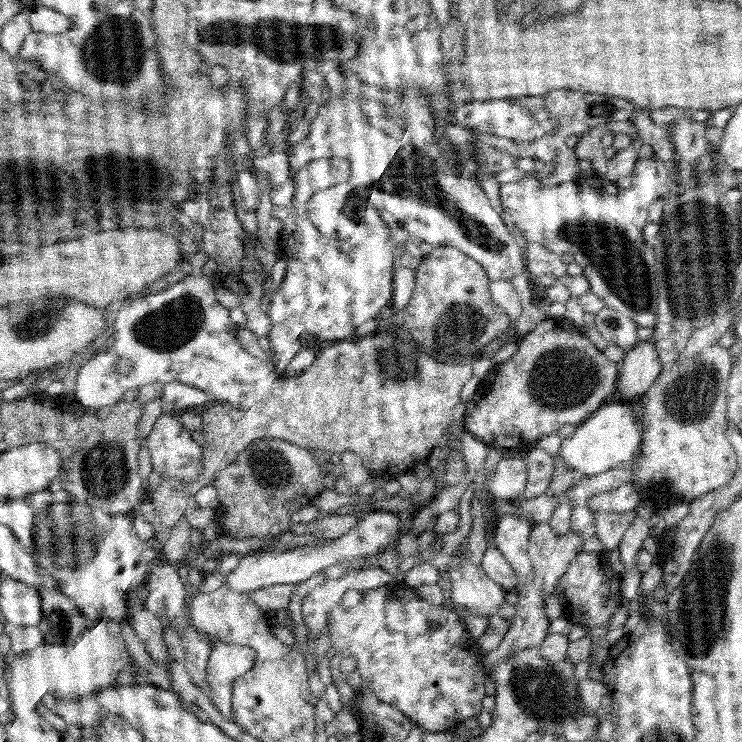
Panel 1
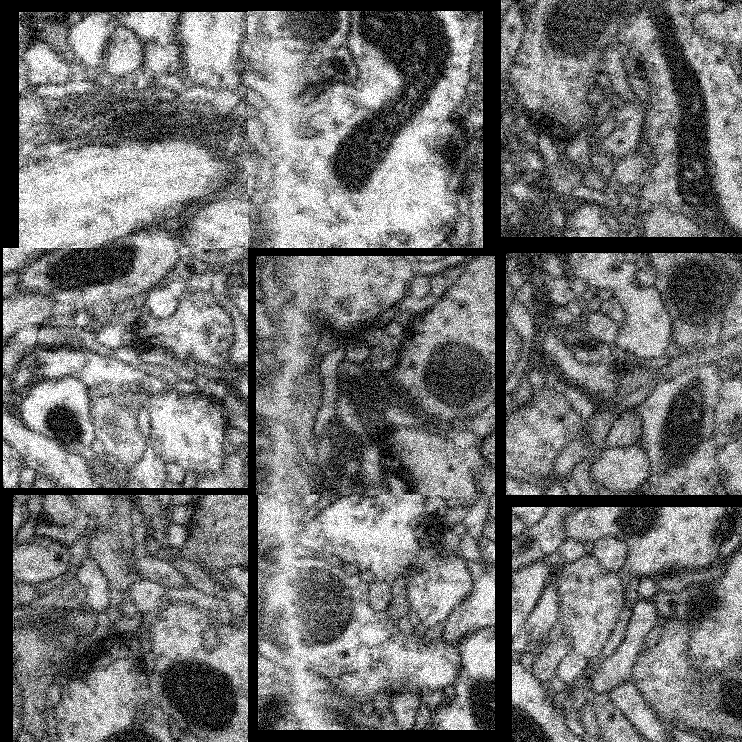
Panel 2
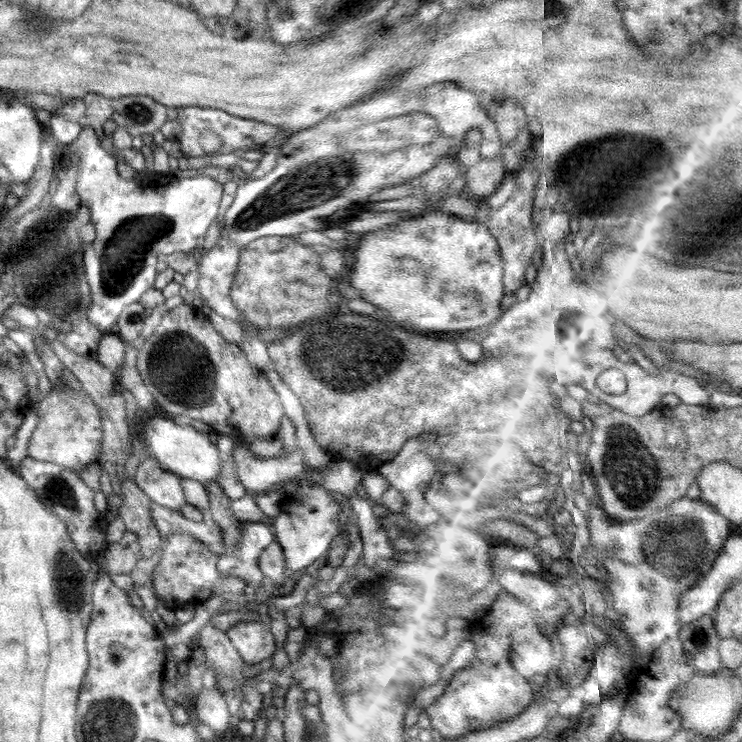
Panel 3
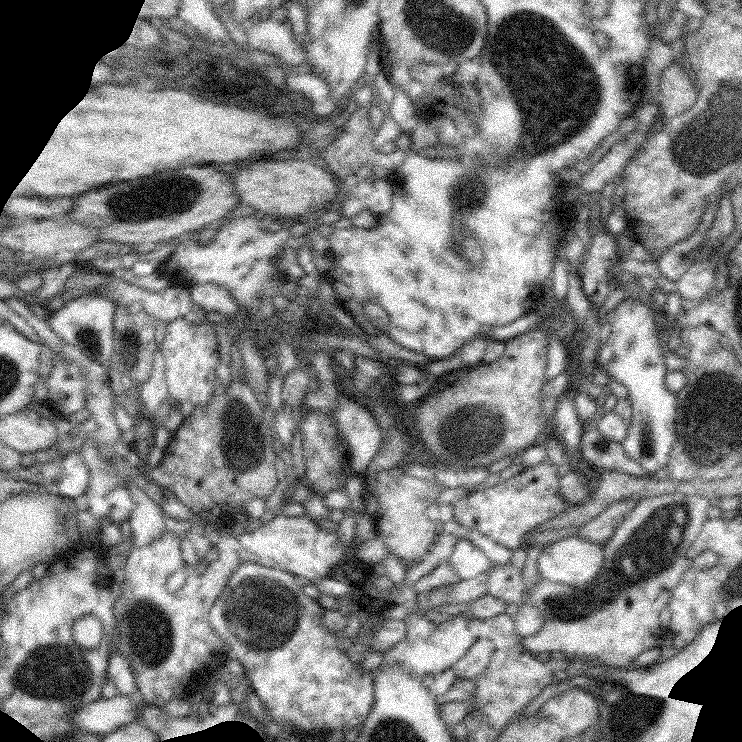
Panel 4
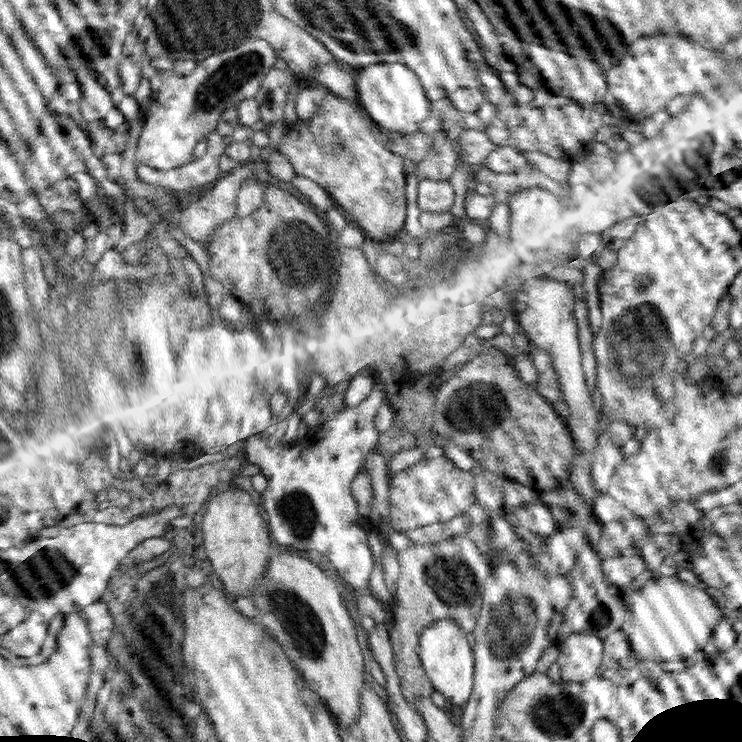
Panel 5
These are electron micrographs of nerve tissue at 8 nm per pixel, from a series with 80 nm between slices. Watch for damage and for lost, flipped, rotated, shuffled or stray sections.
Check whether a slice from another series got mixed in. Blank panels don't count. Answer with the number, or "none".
none

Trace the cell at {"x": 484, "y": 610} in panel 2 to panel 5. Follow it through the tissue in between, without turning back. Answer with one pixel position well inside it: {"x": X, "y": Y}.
{"x": 536, "y": 211}

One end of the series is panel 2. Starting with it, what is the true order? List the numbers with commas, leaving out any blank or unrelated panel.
2, 4, 5, 1, 3

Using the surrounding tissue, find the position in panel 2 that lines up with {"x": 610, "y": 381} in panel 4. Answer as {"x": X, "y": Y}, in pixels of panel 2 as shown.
{"x": 580, "y": 289}

